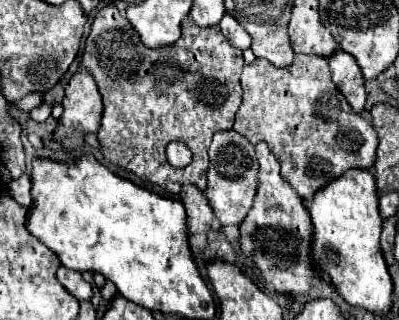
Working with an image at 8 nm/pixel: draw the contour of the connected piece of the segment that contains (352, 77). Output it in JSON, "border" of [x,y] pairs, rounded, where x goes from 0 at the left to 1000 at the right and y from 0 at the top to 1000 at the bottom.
{"border":[[[850,150],[835,175],[825,175],[825,206],[830,206],[835,256],[865,294],[865,306],[875,313],[885,344],[910,356],[915,319],[920,319],[920,288],[915,288],[915,250],[910,250],[905,213],[895,206],[890,181],[880,181],[880,169],[870,169]]]}

